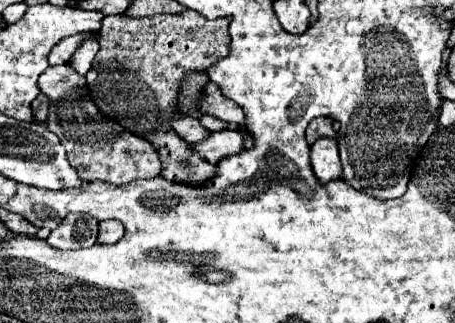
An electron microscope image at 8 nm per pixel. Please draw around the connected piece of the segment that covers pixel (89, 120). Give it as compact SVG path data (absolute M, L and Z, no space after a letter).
M67 65L49 67L39 77L39 91L49 97L49 117L45 125L53 131L67 149L71 167L83 181L107 181L113 185L125 185L135 179L153 179L161 171L159 155L151 143L133 135L125 127L119 127L113 119L107 119L91 99L87 81L75 75Z

